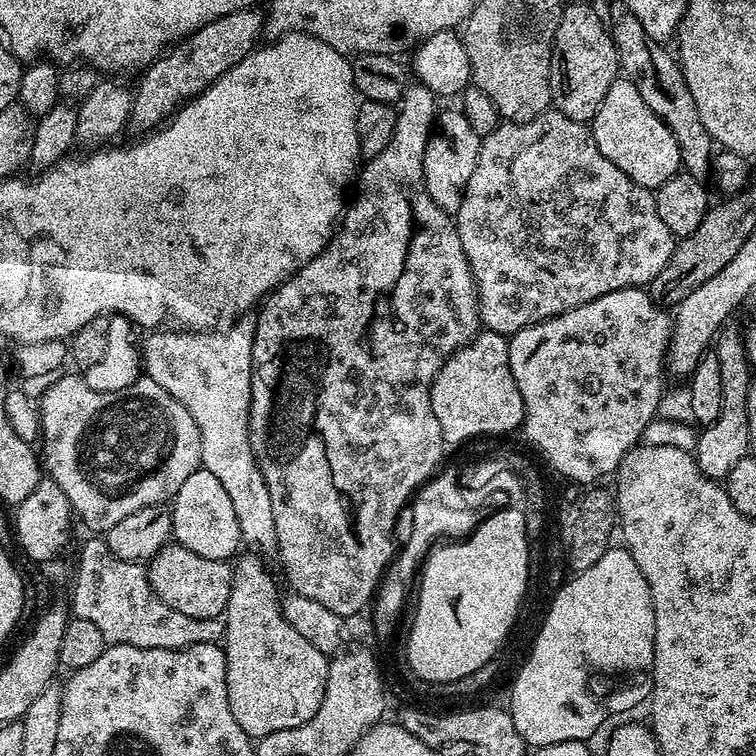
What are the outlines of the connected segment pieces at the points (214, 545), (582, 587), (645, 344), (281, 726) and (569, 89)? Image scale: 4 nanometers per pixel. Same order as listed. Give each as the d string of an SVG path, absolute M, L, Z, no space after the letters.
M202 466L194 474L190 474L186 482L182 482L176 499L171 501L170 511L175 543L211 560L231 561L237 555L236 547L241 547L242 544L238 518L234 515L234 506L230 503L222 482L218 482L218 478L210 474L210 470Z
M610 546L594 566L586 570L575 573L571 577L573 580L561 583L553 596L554 607L552 613L546 614L546 626L544 636L539 636L536 643L536 652L530 654L528 668L522 669L520 684L514 686L514 698L510 701L510 711L512 721L518 730L518 734L523 738L525 745L541 748L554 742L570 742L571 740L591 741L591 736L604 724L607 716L612 716L615 712L628 712L631 708L636 708L640 703L647 701L652 695L652 663L654 662L654 610L652 609L652 599L650 598L650 586L646 586L646 578L642 578L642 570L638 570L638 562L623 546Z
M643 287L623 288L614 290L602 298L594 298L594 302L586 302L574 310L566 310L549 320L526 326L518 330L508 340L508 357L510 370L514 374L514 382L518 386L518 394L522 394L524 407L524 422L522 429L544 448L545 455L556 464L560 471L567 472L570 476L580 477L580 480L592 479L593 476L608 478L615 473L625 454L635 447L643 437L646 426L657 419L660 408L660 399L664 396L664 380L666 381L666 357L668 355L668 340L672 336L672 316L661 305L652 299Z
M241 555L239 559L235 561L232 569L230 602L225 606L222 617L222 623L224 625L222 647L224 650L224 657L226 658L226 694L230 702L230 714L234 714L238 726L242 726L242 730L246 730L248 736L259 738L274 734L278 730L290 730L291 728L302 726L306 722L310 722L310 718L314 718L314 714L318 714L318 706L322 706L322 698L326 690L326 674L328 673L329 657L322 650L318 650L318 646L310 646L310 642L306 642L306 638L302 638L302 634L298 634L298 630L294 630L294 626L290 622L286 622L282 604L278 596L276 600L276 584L272 581L271 574L260 565L262 560L259 555L248 555L252 556L242 557L243 555Z
M565 3L556 37L552 40L551 107L566 114L566 118L574 118L580 124L588 124L596 117L598 106L602 106L602 98L606 98L606 90L610 90L621 71L612 33L604 20L603 22L590 5Z

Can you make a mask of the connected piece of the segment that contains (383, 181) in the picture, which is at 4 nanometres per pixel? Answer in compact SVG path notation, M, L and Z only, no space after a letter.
M412 82L405 87L402 98L395 105L396 121L394 122L394 134L390 134L390 142L386 142L386 150L382 150L382 154L378 154L374 158L370 158L359 169L358 179L354 184L354 192L356 188L356 197L351 197L350 203L343 209L342 215L338 221L338 231L329 240L326 247L313 258L309 264L302 266L292 276L289 276L279 288L275 289L263 301L262 307L259 309L260 317L255 317L256 333L254 334L254 342L252 343L252 381L250 382L250 412L248 414L248 437L250 438L250 446L252 453L256 459L257 466L260 467L260 473L264 479L266 490L270 492L270 506L274 514L274 530L276 531L276 552L280 556L280 564L284 567L284 576L292 583L291 591L297 596L305 596L306 598L314 598L314 602L322 602L322 606L326 606L326 610L334 610L334 614L338 614L342 618L354 618L354 610L358 610L358 604L364 600L364 570L376 570L376 568L364 568L364 566L374 566L376 562L390 562L394 556L392 550L392 531L396 528L396 519L400 516L400 511L405 511L406 505L413 499L414 493L420 488L425 481L431 480L434 473L441 467L440 459L444 456L444 448L446 449L446 441L442 434L442 426L438 422L438 418L434 418L432 403L430 402L430 390L432 389L432 379L435 378L438 370L447 362L450 356L453 356L459 348L472 343L472 339L481 331L482 325L480 322L480 307L476 301L476 283L472 277L470 264L466 262L466 254L462 250L462 242L458 242L458 230L456 229L455 219L449 213L443 210L432 201L430 194L424 185L424 155L426 154L426 146L428 138L434 131L434 125L438 115L438 97L434 95L425 84Z

